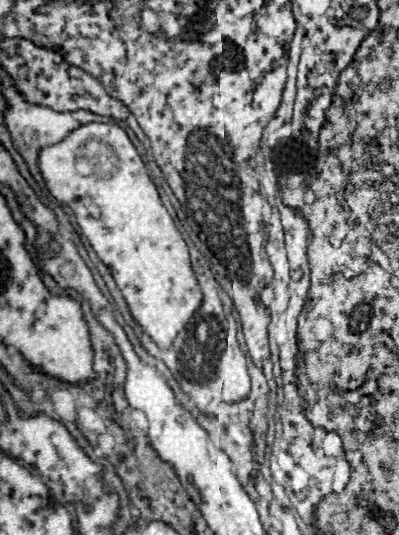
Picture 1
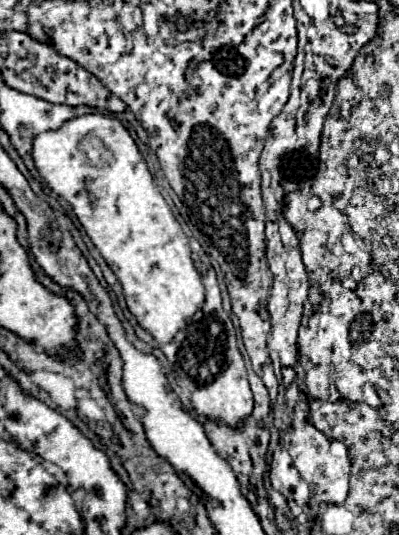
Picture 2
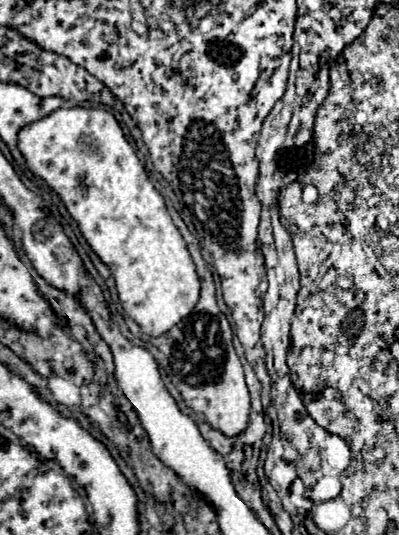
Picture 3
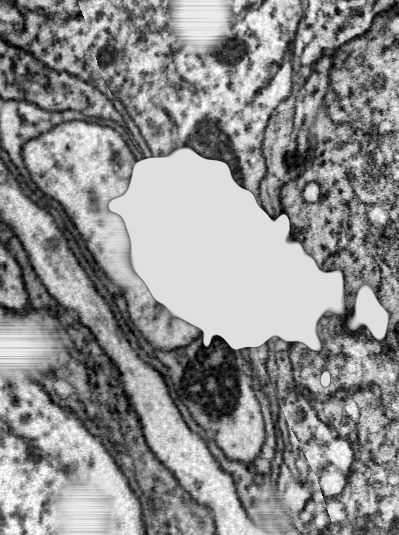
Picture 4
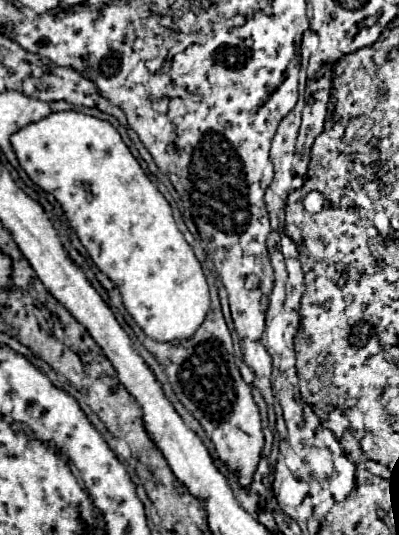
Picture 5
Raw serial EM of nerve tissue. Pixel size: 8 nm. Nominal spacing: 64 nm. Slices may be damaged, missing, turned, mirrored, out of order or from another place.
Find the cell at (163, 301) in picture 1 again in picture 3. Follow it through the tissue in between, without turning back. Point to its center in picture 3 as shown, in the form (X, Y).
(83, 155)

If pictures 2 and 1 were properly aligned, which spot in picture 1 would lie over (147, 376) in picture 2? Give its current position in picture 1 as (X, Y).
(148, 384)

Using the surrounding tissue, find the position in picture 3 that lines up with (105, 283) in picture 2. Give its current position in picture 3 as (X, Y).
(99, 276)

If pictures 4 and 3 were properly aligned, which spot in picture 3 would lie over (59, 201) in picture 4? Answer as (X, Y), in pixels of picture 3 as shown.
(49, 185)

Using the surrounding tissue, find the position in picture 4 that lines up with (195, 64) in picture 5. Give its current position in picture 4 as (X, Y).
(191, 55)

